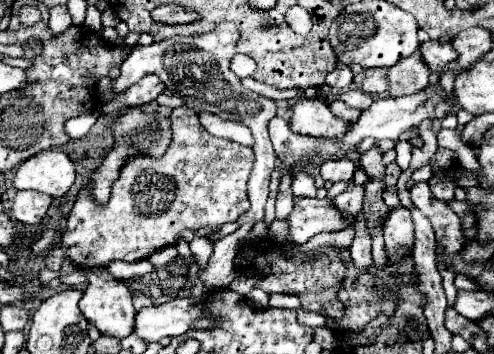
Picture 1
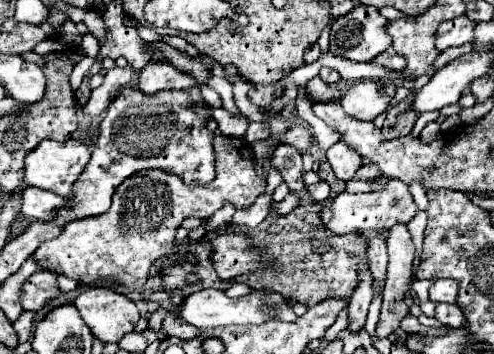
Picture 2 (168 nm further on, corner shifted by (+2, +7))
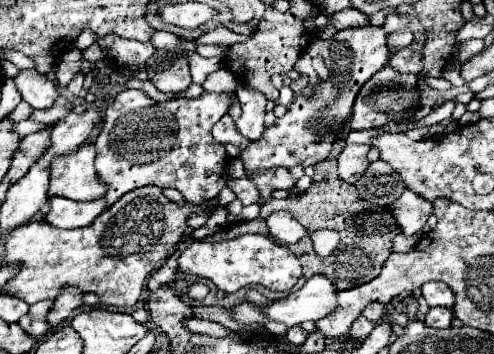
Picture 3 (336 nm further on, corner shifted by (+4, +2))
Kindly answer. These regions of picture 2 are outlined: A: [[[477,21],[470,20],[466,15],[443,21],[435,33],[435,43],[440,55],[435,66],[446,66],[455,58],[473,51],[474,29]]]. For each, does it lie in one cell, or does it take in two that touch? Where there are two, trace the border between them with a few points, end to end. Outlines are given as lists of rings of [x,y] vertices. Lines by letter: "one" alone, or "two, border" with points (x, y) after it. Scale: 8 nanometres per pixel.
A: two, border (472, 43), (466, 42), (456, 46), (449, 46), (440, 51)

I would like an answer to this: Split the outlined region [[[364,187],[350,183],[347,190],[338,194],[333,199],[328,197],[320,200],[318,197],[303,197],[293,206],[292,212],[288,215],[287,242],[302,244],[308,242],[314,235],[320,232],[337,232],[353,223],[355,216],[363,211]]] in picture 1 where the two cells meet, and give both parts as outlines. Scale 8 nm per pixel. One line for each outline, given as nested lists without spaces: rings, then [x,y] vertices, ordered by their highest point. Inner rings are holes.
[[[350,183],[346,191],[331,199],[334,208],[348,224],[352,224],[355,216],[363,211],[364,192],[363,185]]]
[[[303,197],[293,206],[288,215],[287,242],[302,244],[320,232],[337,232],[349,224],[332,205],[331,199]]]

